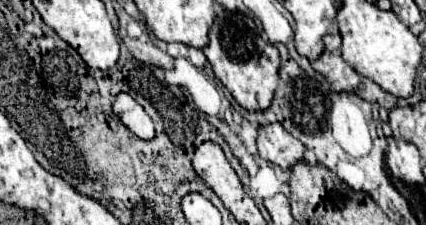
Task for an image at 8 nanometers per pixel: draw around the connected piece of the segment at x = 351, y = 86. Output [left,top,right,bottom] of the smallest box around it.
[312,35,396,109]

